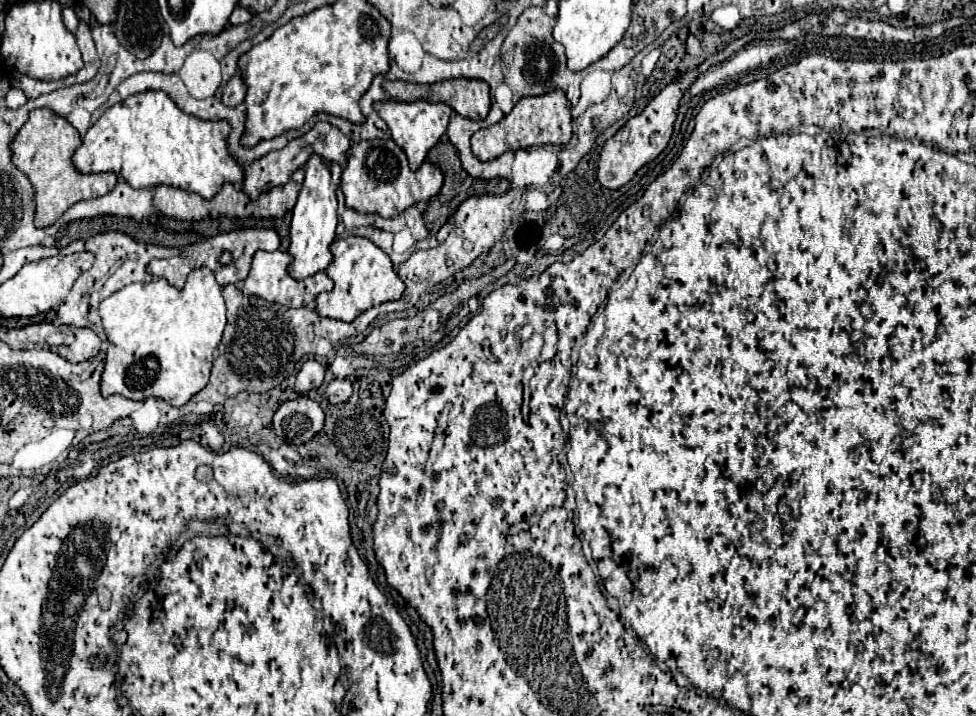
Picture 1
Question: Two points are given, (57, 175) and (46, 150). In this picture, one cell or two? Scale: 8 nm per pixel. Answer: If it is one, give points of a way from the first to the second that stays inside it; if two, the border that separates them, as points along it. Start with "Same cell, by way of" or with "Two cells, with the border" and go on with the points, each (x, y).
Same cell, by way of (56, 162)

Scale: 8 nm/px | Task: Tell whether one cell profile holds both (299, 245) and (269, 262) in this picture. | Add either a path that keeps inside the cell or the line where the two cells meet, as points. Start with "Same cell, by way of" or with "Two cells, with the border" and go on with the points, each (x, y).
Two cells, with the border (287, 252), (292, 258), (287, 270), (292, 279), (302, 280), (320, 271), (325, 271)

